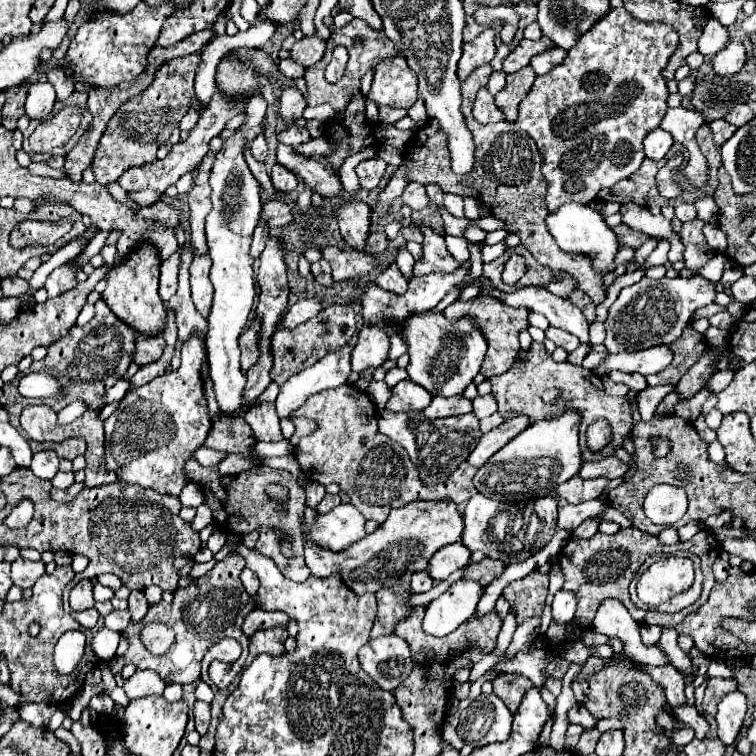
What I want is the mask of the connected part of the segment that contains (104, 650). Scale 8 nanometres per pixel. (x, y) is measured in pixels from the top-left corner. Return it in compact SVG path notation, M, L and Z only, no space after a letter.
M102 628L94 642L92 642L92 648L96 652L96 656L100 660L110 660L114 654L116 654L116 648L118 648L118 640L120 640L120 634L118 632L112 632L108 628Z

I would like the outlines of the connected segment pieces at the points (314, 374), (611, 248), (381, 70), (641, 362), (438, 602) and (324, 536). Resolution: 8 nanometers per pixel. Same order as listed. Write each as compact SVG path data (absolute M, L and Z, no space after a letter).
M348 344L342 350L324 356L314 366L304 368L286 384L282 384L280 394L276 398L278 416L290 418L306 402L308 396L346 384L350 374L350 352L352 346Z
M568 204L568 206L560 206L560 210L548 214L546 218L546 224L548 224L548 230L550 234L554 236L556 244L566 250L566 252L576 252L576 254L584 254L592 260L592 268L596 274L600 276L606 276L610 274L610 264L614 262L618 250L620 250L620 242L618 242L618 236L614 234L614 230L604 222L604 218L594 212L590 206L574 206L574 204Z
M402 54L384 58L374 68L374 84L370 88L370 94L366 96L365 106L374 102L378 106L394 106L394 108L410 108L418 98L418 78L412 70L408 70L408 62Z
M656 346L656 348L648 348L648 350L640 350L640 352L618 352L618 354L610 354L598 368L594 368L594 374L602 374L602 372L610 372L610 370L620 370L620 372L628 372L628 374L656 374L660 370L664 370L668 364L672 362L672 350L668 346Z
M472 580L454 582L442 596L432 600L424 616L424 632L444 638L454 632L462 622L466 622L482 596L480 584Z
M340 504L328 514L318 516L310 528L310 538L322 548L340 552L366 536L364 524L366 518L352 504Z

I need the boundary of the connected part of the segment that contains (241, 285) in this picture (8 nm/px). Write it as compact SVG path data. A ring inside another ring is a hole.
M252 96L246 104L246 122L224 140L222 150L216 154L210 186L212 186L212 210L206 216L206 238L212 258L210 280L214 284L214 304L208 316L208 334L206 334L206 354L210 364L210 380L214 382L214 394L220 404L220 410L226 416L238 416L246 406L242 400L244 374L240 370L240 348L238 336L242 334L248 314L254 302L254 270L250 258L252 232L260 218L260 184L252 176L246 160L244 148L256 136L264 132L262 122L266 116L266 100Z

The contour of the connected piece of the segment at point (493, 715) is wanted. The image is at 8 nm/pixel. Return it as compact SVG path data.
M480 694L462 714L458 736L464 744L480 748L492 742L504 742L512 734L512 712L496 694Z

